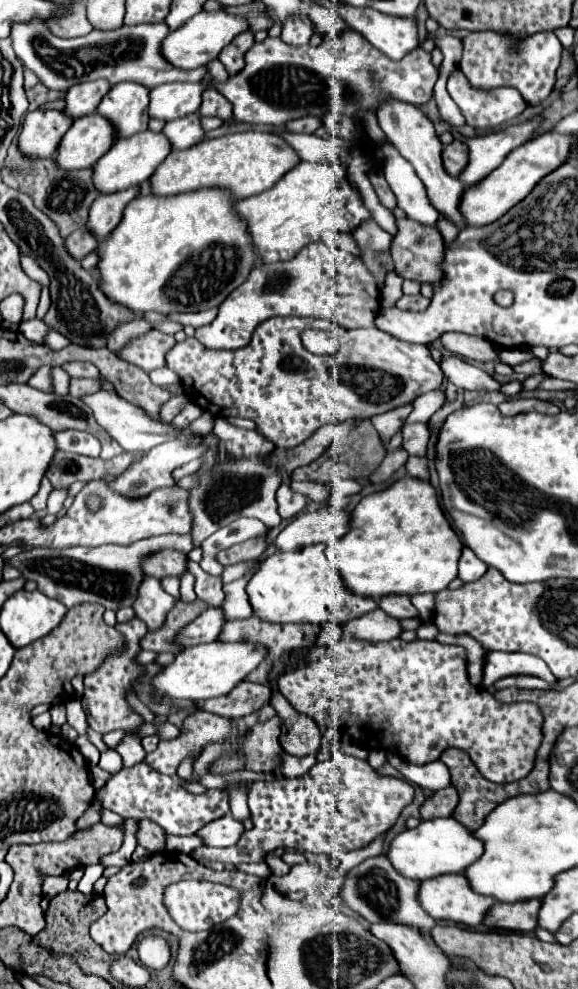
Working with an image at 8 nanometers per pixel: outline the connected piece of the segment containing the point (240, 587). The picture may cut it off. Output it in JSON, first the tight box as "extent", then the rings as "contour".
{"extent":[221,576,253,620],"contour":[[[245,576],[245,578],[239,578],[239,580],[235,580],[235,582],[229,582],[229,584],[223,584],[223,592],[225,592],[225,600],[223,600],[223,604],[221,604],[221,610],[223,610],[223,614],[225,614],[225,620],[243,620],[243,618],[249,618],[251,614],[253,614],[253,610],[249,608],[249,598],[245,596],[245,580],[247,580],[249,576]]]}

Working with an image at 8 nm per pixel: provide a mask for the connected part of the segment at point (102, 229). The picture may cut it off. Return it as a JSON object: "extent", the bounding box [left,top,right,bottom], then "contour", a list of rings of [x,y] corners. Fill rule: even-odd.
{"extent":[85,188,139,240],"contour":[[[129,188],[125,192],[97,196],[89,208],[89,218],[87,218],[85,228],[89,232],[93,232],[93,236],[97,236],[97,240],[103,240],[103,236],[107,236],[115,228],[115,224],[119,224],[125,204],[129,200],[133,200],[137,196],[137,192],[139,192],[139,188]]]}

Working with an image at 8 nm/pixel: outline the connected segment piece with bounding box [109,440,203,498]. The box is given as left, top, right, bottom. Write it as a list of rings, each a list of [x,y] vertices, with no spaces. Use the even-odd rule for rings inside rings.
[[[183,440],[155,446],[143,456],[143,460],[131,464],[121,476],[109,482],[109,488],[125,498],[149,496],[149,492],[157,488],[173,486],[175,482],[169,482],[171,472],[193,458],[199,458],[201,452],[203,448],[189,448]]]

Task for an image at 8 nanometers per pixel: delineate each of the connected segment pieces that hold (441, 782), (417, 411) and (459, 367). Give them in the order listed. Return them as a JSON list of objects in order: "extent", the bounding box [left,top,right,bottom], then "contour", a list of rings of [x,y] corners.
[{"extent":[387,752,449,790],"contour":[[[387,752],[387,760],[401,772],[401,776],[409,782],[415,782],[419,784],[421,788],[427,788],[427,790],[439,790],[439,788],[445,788],[449,786],[449,768],[437,760],[437,762],[429,762],[429,764],[423,764],[423,766],[405,766],[401,764],[401,760],[397,758],[395,752]]]},{"extent":[405,390,445,424],"contour":[[[433,390],[433,392],[427,392],[427,394],[421,394],[415,402],[413,402],[413,412],[411,416],[405,420],[407,424],[409,422],[427,422],[445,402],[445,394],[439,392],[439,390]]]},{"extent":[441,358,501,392],"contour":[[[443,358],[441,360],[441,370],[447,376],[449,382],[453,382],[455,386],[463,388],[463,390],[479,390],[479,392],[497,392],[501,390],[501,382],[497,382],[495,378],[491,378],[489,374],[485,374],[483,370],[455,358]]]}]

